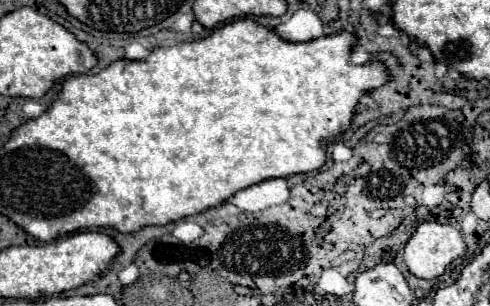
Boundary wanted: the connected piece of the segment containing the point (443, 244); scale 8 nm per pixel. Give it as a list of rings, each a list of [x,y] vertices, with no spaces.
[[[422,222],[404,248],[404,262],[418,278],[436,278],[446,266],[466,254],[462,234],[452,224]]]

